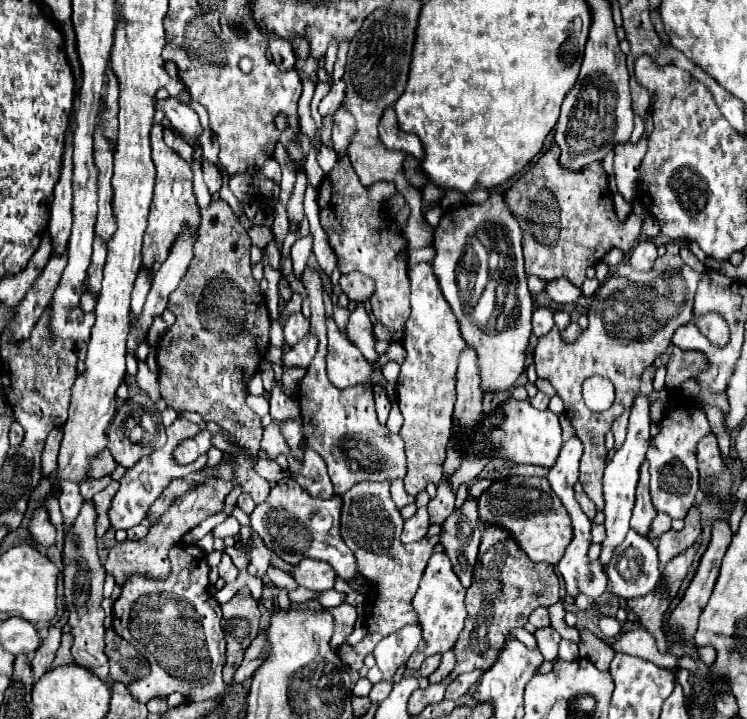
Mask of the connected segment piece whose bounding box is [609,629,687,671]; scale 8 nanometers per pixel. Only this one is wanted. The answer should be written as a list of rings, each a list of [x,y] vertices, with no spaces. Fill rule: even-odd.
[[[633,629],[627,631],[623,635],[619,635],[613,643],[609,643],[613,651],[617,653],[625,653],[625,655],[633,655],[633,657],[641,657],[647,659],[659,667],[667,667],[667,669],[675,669],[675,665],[683,665],[687,663],[687,657],[683,659],[675,659],[671,657],[671,653],[661,655],[655,647],[655,639],[645,631],[645,629]]]

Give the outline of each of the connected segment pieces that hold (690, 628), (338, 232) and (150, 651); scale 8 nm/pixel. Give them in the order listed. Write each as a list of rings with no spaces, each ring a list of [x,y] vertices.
[[[721,519],[713,525],[711,543],[701,557],[699,569],[697,569],[689,589],[685,591],[685,595],[683,595],[681,603],[677,605],[677,609],[673,611],[673,615],[669,617],[669,625],[673,629],[681,631],[685,635],[685,639],[691,639],[697,631],[699,615],[711,597],[713,585],[719,575],[719,567],[721,567],[721,561],[723,561],[723,555],[725,555],[729,543],[731,543],[731,529],[729,529],[729,523],[725,519]]]
[[[333,133],[333,149],[339,155],[337,167],[325,175],[319,185],[319,217],[321,225],[329,237],[329,245],[337,255],[337,269],[341,275],[359,271],[375,279],[373,315],[385,329],[403,329],[411,305],[409,305],[409,275],[407,275],[407,241],[403,231],[395,221],[391,221],[385,203],[397,193],[393,183],[375,183],[363,187],[351,169],[347,157],[347,147],[353,139],[353,133]]]
[[[177,543],[169,549],[171,573],[163,581],[149,579],[141,573],[131,575],[123,587],[119,599],[113,603],[113,627],[115,631],[127,639],[137,653],[147,659],[149,675],[143,679],[131,681],[127,685],[129,693],[139,701],[147,703],[155,697],[167,697],[173,691],[179,691],[187,701],[207,701],[211,697],[219,697],[225,691],[225,683],[221,677],[221,669],[225,665],[225,639],[221,629],[221,609],[219,603],[207,591],[209,587],[209,565],[207,553],[197,545]]]

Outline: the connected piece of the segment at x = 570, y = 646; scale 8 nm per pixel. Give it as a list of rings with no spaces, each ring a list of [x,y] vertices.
[[[563,639],[563,641],[559,643],[558,656],[561,657],[561,659],[565,659],[565,661],[573,661],[573,659],[579,657],[579,649],[577,649],[575,643]]]

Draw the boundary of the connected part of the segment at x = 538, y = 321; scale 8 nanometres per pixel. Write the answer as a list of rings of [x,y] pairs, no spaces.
[[[537,307],[535,311],[533,311],[533,319],[531,319],[531,323],[533,323],[533,335],[535,337],[543,337],[543,335],[547,335],[551,329],[553,329],[553,313],[547,309],[547,307]]]

